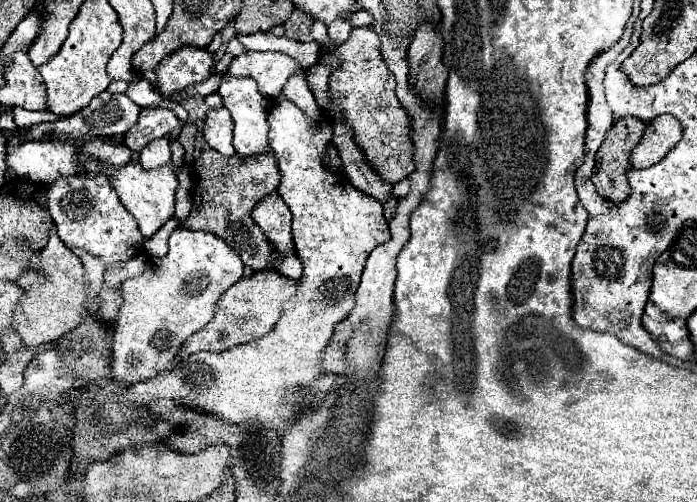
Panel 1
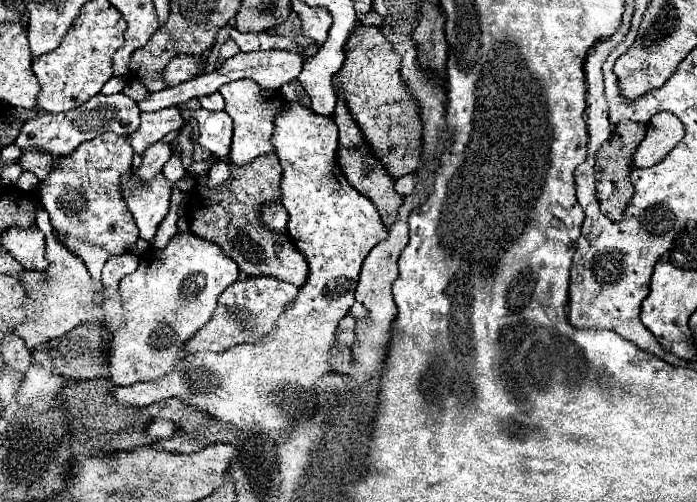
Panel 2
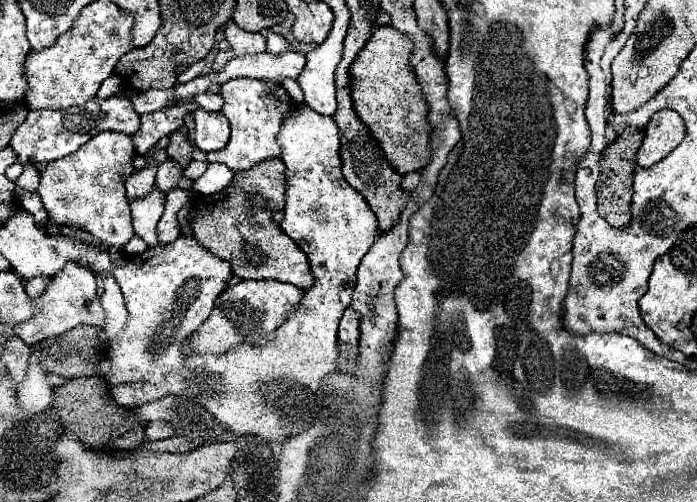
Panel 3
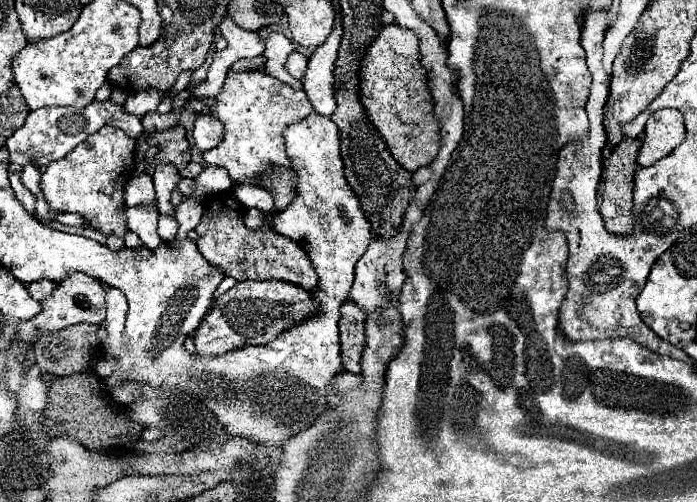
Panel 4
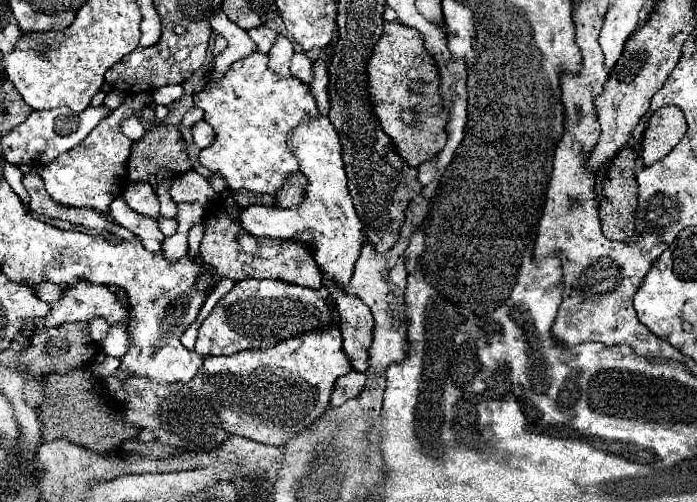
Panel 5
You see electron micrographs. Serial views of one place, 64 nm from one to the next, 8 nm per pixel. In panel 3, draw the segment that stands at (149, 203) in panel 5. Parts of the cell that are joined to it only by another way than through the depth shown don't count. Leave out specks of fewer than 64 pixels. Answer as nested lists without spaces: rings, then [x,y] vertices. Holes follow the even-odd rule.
[[[148,158],[148,166],[144,170],[138,170],[134,172],[128,180],[126,180],[126,196],[128,200],[138,200],[138,198],[144,198],[152,192],[154,188],[154,172],[152,172],[152,166],[150,166],[150,160]]]

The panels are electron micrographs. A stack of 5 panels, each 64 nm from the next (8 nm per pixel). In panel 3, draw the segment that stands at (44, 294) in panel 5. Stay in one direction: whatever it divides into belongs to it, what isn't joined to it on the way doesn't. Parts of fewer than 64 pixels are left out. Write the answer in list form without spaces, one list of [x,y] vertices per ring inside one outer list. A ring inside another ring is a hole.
[[[34,278],[34,280],[26,282],[26,294],[28,294],[30,298],[40,296],[40,294],[44,292],[44,288],[46,288],[46,278]]]

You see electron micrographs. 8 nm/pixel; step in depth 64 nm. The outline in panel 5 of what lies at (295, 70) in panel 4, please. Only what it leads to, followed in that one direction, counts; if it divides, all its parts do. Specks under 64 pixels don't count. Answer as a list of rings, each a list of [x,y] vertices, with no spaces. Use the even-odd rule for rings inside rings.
[[[294,54],[290,70],[292,70],[292,74],[294,74],[298,80],[302,80],[304,84],[310,84],[310,82],[314,80],[312,66],[314,66],[314,62],[312,62],[306,54]]]

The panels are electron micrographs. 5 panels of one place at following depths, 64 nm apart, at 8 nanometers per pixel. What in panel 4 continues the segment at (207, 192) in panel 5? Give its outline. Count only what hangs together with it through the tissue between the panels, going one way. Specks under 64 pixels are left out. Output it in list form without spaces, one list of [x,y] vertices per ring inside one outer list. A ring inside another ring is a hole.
[[[180,178],[180,182],[176,184],[176,190],[184,198],[192,198],[194,196],[194,190],[196,190],[196,180],[194,178]]]

